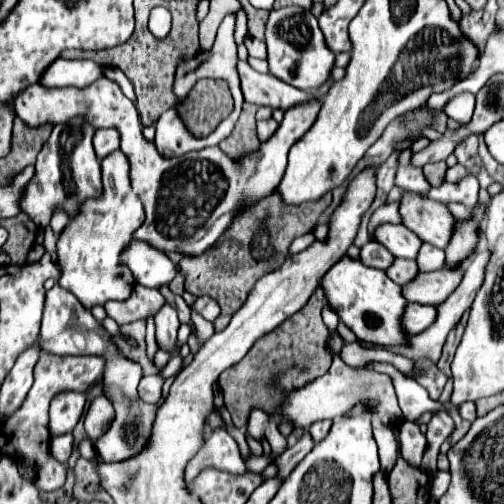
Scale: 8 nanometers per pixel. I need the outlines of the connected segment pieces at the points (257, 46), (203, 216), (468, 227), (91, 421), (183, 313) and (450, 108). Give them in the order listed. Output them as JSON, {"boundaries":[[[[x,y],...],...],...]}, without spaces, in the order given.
{"boundaries":[[[[247,37],[245,39],[245,45],[247,45],[247,51],[251,57],[259,57],[259,59],[267,59],[267,47],[265,43],[253,39],[253,37]]],[[[101,75],[85,89],[55,89],[33,83],[13,97],[13,109],[31,127],[51,121],[65,123],[73,117],[85,117],[95,129],[117,129],[121,135],[121,151],[127,155],[131,165],[129,177],[133,191],[145,207],[145,223],[135,231],[133,237],[153,245],[159,251],[201,255],[205,249],[211,249],[217,243],[225,229],[229,229],[237,217],[237,211],[247,209],[249,203],[257,205],[261,197],[267,197],[273,189],[277,189],[287,165],[287,153],[291,145],[309,131],[321,109],[321,103],[313,99],[285,111],[285,117],[273,137],[261,143],[257,151],[245,153],[245,157],[237,159],[229,157],[219,147],[205,147],[175,159],[161,157],[153,141],[143,137],[143,125],[133,101],[129,101],[121,87],[105,75]]],[[[479,205],[475,209],[475,215],[473,215],[471,221],[457,225],[457,229],[451,237],[451,243],[445,249],[447,267],[459,265],[461,261],[469,259],[469,255],[475,251],[475,247],[477,247],[477,229],[481,225],[481,219],[483,219],[483,207]]],[[[105,395],[95,397],[85,413],[85,431],[87,431],[89,439],[97,441],[97,437],[101,437],[105,433],[105,429],[109,429],[113,417],[115,417],[113,403]]],[[[165,285],[165,287],[161,287],[159,291],[165,295],[167,303],[169,303],[169,305],[173,305],[173,307],[177,309],[177,313],[179,313],[179,321],[181,321],[181,323],[185,323],[185,325],[189,325],[189,327],[191,327],[191,333],[193,333],[193,335],[197,335],[195,325],[193,325],[193,321],[191,321],[191,309],[189,309],[189,305],[183,301],[183,297],[173,295],[173,293],[167,289],[167,285]]],[[[461,93],[459,99],[451,99],[443,111],[447,113],[447,117],[459,121],[459,123],[469,123],[473,117],[473,107],[475,107],[475,95],[469,93]]]]}

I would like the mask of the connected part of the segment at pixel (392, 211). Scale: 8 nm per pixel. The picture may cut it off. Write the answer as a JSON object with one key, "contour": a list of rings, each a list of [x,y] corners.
{"contour":[[[389,203],[389,205],[381,205],[379,209],[373,211],[371,221],[369,221],[369,237],[373,239],[373,233],[379,225],[383,223],[393,223],[393,225],[401,225],[401,215],[399,215],[399,203]]]}

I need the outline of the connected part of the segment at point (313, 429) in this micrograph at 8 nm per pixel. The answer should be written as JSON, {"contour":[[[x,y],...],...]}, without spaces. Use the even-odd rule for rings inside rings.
{"contour":[[[317,421],[309,427],[309,435],[313,437],[315,443],[319,443],[329,433],[329,429],[331,429],[331,421]]]}

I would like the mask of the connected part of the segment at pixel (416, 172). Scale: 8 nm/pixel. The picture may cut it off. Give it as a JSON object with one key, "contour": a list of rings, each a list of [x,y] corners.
{"contour":[[[403,149],[401,151],[401,157],[399,157],[399,169],[397,169],[397,185],[399,187],[405,187],[407,191],[411,193],[427,193],[431,189],[431,183],[427,183],[423,171],[419,167],[413,167],[413,165],[407,165],[409,161],[409,155],[411,151],[409,149]]]}

